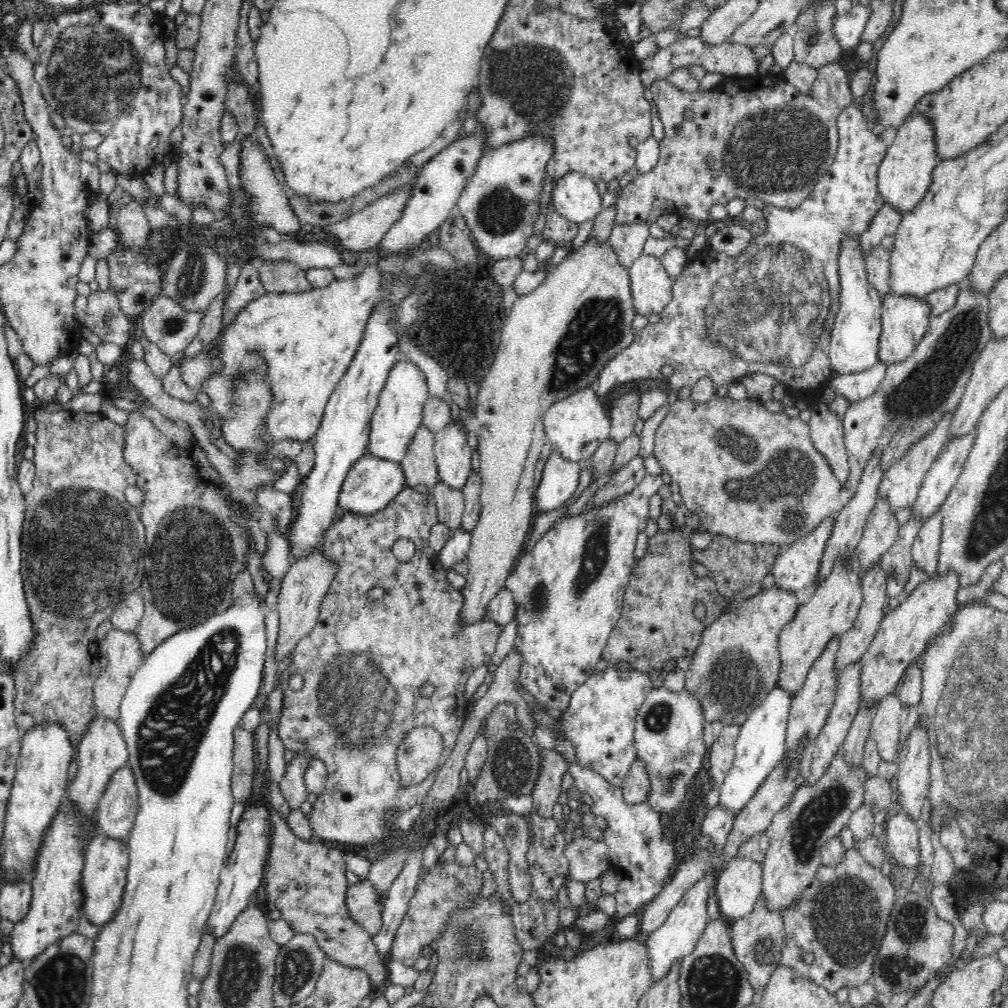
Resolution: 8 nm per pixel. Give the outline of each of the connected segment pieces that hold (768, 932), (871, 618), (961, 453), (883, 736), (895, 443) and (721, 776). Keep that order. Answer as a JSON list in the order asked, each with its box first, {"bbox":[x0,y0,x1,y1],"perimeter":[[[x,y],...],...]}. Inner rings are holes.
[{"bbox":[729,897,785,996],"perimeter":[[[761,897],[756,902],[755,908],[747,916],[729,924],[729,937],[736,958],[748,971],[748,980],[752,985],[755,995],[760,996],[776,966],[781,964],[781,948],[785,943],[784,920],[780,911],[768,911],[765,900]]]},{"bbox":[835,562,887,671],"perimeter":[[[874,562],[872,566],[862,572],[864,574],[863,581],[860,582],[862,585],[863,601],[857,612],[857,618],[854,624],[848,632],[844,632],[839,640],[839,647],[836,653],[836,664],[835,670],[840,671],[844,666],[852,664],[852,662],[858,662],[864,656],[866,650],[870,646],[874,635],[880,628],[880,623],[884,618],[884,607],[887,606],[887,581],[886,573],[879,567],[878,562]]]},{"bbox":[909,432,975,523],"perimeter":[[[975,432],[948,440],[924,477],[917,499],[909,510],[911,516],[921,518],[921,522],[924,523],[941,508],[963,470],[970,449],[974,446],[974,440]]]},{"bbox":[869,694,902,762],"perimeter":[[[888,694],[877,704],[873,714],[869,736],[876,741],[881,760],[885,762],[897,760],[902,705],[896,694]]]},{"bbox":[842,280,991,495],"perimeter":[[[964,280],[960,284],[961,292],[958,295],[957,304],[952,311],[947,311],[937,316],[932,316],[928,331],[922,341],[909,358],[902,363],[887,366],[886,377],[880,386],[866,398],[859,402],[853,402],[842,416],[844,443],[848,451],[849,475],[843,484],[854,495],[860,482],[862,472],[872,458],[874,450],[881,454],[881,469],[885,473],[888,466],[898,462],[906,450],[910,450],[920,439],[928,435],[936,426],[936,422],[948,412],[957,409],[966,385],[972,377],[972,370],[978,356],[983,352],[984,346],[991,340],[990,326],[988,325],[988,313],[990,312],[989,298],[979,293],[972,292],[971,282]]]},{"bbox":[706,724,741,808],"perimeter":[[[729,724],[723,728],[720,736],[712,743],[708,752],[708,764],[710,764],[710,778],[713,780],[712,791],[706,795],[708,808],[719,804],[719,794],[728,775],[728,770],[734,762],[736,739],[741,725]]]}]

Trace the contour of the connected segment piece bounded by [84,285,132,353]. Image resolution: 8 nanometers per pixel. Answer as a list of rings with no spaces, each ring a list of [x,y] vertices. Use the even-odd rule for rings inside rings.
[[[110,288],[105,291],[91,293],[87,296],[88,298],[88,309],[87,309],[87,317],[84,319],[85,324],[88,326],[90,331],[94,333],[98,338],[102,339],[103,342],[111,342],[120,346],[126,350],[128,342],[130,342],[130,328],[132,326],[132,321],[122,313],[122,309],[120,309],[120,303],[118,303],[118,299],[116,299],[116,293],[114,293],[114,289]]]

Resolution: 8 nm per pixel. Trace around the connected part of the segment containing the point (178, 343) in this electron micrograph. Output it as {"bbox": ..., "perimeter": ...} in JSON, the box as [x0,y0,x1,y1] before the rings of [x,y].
{"bbox":[142,294,207,358],"perimeter":[[[162,294],[152,307],[142,314],[142,332],[144,337],[153,342],[162,353],[170,358],[176,358],[197,336],[201,321],[206,314],[207,312],[186,311],[180,307],[178,301]]]}

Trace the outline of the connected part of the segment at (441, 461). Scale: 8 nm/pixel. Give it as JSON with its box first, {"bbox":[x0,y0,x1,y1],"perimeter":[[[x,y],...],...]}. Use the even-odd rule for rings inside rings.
{"bbox":[435,422,472,490],"perimeter":[[[454,422],[435,434],[435,463],[439,480],[462,490],[472,472],[472,452],[467,434]]]}

